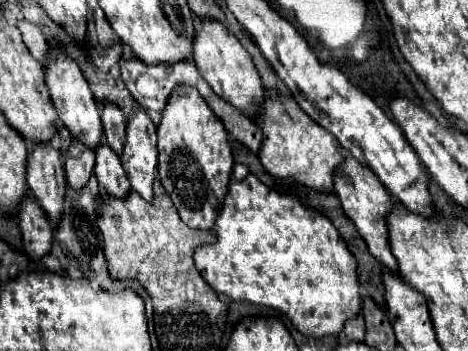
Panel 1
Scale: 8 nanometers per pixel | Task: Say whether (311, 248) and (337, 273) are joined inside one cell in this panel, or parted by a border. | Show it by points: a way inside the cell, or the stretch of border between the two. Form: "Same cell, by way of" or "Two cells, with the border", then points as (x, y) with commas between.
Same cell, by way of (321, 271)

